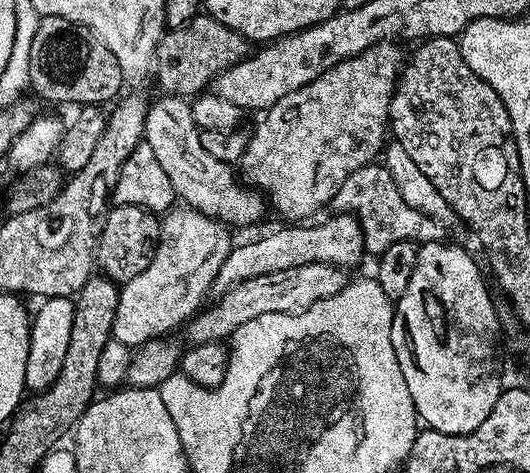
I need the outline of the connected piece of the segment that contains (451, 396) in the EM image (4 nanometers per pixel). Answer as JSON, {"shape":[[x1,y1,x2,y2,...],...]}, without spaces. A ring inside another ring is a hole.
{"shape":[[430,242,421,244,416,249,416,265,414,274,410,274,410,286,406,286,406,294,402,294,400,300,395,301,394,315,392,317,392,341,394,342,394,354,398,358,398,366,402,370,402,378,406,378,406,390,410,390,410,398,416,407,416,415,421,421,424,420,429,429,434,432,441,432,447,436,465,436,486,418,490,418,490,410,494,410,494,402,498,402,502,391,502,383,495,376,496,372,496,335,500,332,500,320,496,317,496,308,492,305,492,296,488,293,488,288,484,285,484,278,476,266,471,254,464,248,459,248,456,244,449,242]]}

